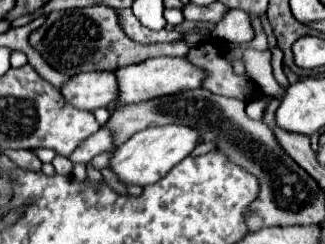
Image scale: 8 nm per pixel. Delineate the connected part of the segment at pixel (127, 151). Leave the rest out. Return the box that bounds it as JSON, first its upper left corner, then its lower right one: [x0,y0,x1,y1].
[108,126,198,186]

